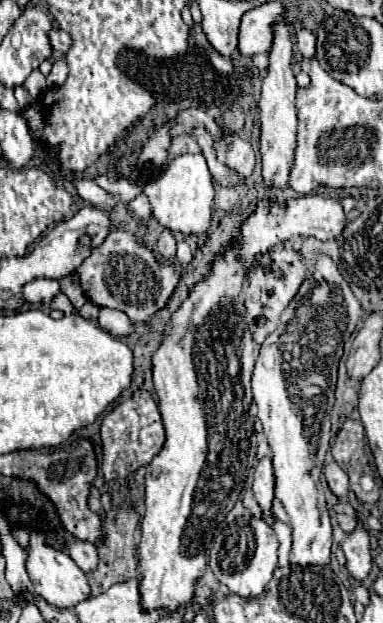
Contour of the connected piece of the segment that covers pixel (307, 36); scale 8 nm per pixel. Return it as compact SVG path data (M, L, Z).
M297 24L295 38L297 38L297 48L303 54L303 58L311 58L315 54L315 34L305 30L301 24Z

